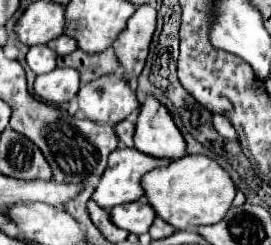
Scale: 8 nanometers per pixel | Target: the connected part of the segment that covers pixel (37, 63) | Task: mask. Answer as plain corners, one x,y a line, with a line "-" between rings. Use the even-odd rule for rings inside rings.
46,44
30,48
28,54
26,54
26,62
28,62
30,70
32,70
36,76
54,70
54,68
56,68
56,58
58,58
58,56
54,54
54,50
50,50

